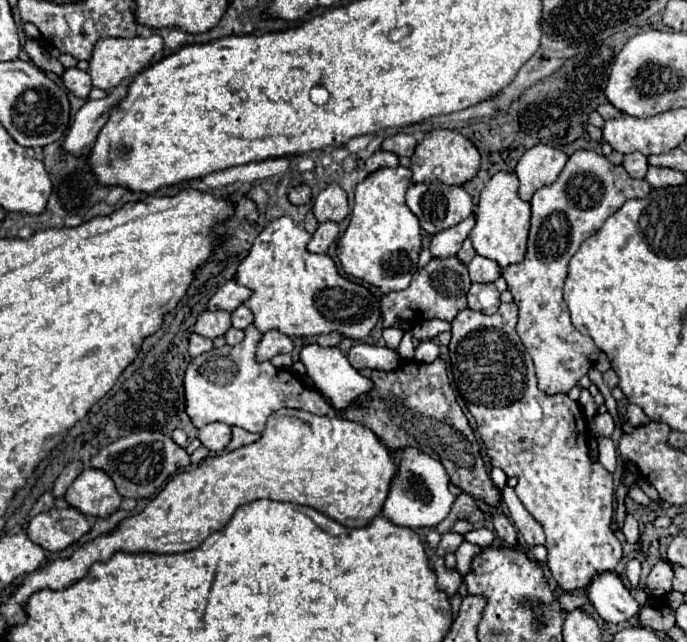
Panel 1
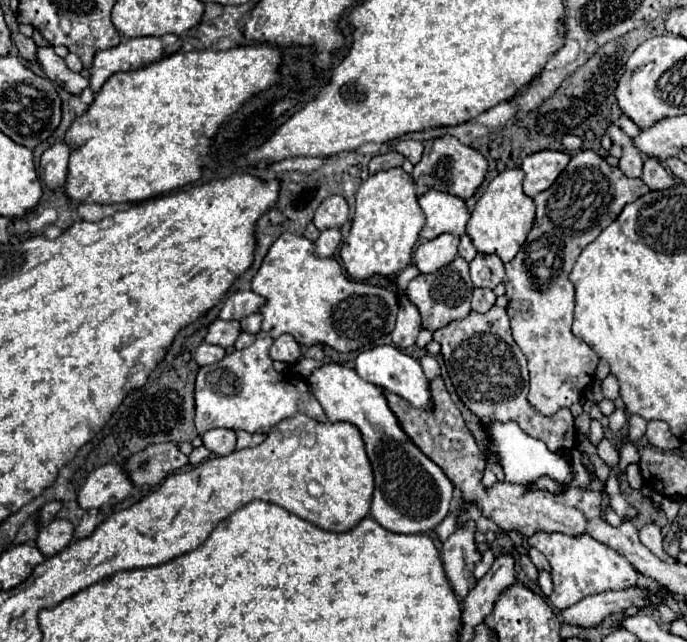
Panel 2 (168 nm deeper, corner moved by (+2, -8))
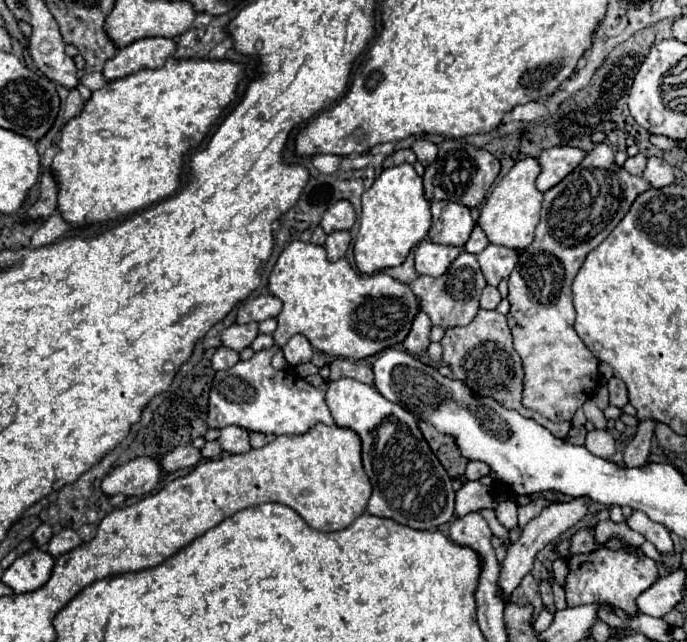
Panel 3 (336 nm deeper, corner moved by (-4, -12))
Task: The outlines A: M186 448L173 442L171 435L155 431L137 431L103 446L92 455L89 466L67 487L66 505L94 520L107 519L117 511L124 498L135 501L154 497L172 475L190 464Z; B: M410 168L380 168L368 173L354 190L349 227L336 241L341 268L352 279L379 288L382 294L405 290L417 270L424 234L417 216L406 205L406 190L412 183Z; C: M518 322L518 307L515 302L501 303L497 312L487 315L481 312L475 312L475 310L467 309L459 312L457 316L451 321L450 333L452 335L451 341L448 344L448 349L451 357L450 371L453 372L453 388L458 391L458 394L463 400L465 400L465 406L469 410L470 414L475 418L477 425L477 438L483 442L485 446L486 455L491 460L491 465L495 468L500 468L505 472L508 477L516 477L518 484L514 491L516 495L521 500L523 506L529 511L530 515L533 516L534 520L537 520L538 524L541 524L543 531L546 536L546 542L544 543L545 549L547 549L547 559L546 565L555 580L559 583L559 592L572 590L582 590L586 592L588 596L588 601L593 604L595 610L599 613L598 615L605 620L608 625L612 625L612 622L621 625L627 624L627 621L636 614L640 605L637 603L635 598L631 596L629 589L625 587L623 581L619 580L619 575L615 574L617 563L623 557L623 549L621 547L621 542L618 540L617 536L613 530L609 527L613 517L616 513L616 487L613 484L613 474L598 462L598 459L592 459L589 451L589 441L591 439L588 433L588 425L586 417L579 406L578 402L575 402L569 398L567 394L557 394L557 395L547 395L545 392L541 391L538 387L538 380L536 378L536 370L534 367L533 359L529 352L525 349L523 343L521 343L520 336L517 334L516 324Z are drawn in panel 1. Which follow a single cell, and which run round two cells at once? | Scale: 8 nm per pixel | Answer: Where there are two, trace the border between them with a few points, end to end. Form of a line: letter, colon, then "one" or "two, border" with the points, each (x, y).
A: two, border (88, 466), (104, 471), (113, 483), (116, 491), (123, 498)
B: one
C: two, border (613, 572), (600, 571), (594, 574), (584, 589)

